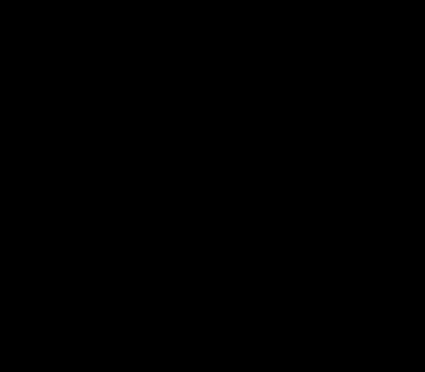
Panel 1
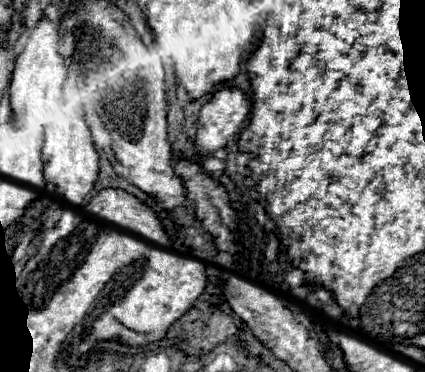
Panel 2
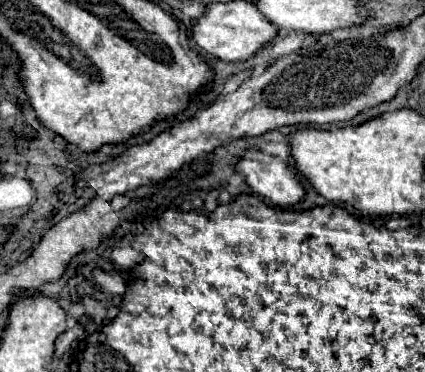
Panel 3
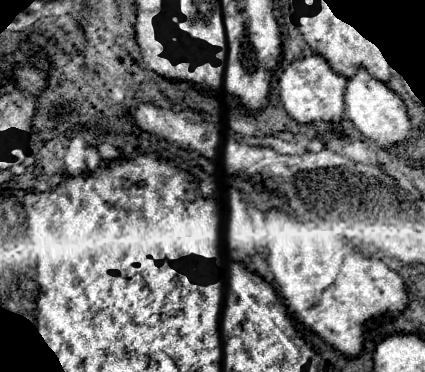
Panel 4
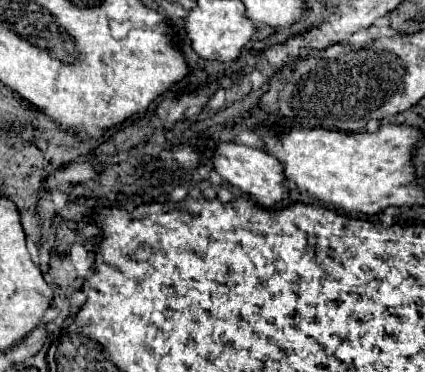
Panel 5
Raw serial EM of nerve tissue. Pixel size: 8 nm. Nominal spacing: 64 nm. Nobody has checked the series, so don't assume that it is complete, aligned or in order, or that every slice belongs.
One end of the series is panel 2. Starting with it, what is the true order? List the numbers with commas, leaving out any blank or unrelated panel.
2, 3, 4, 5

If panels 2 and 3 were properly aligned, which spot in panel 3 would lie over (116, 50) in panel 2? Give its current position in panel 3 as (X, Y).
(352, 87)

